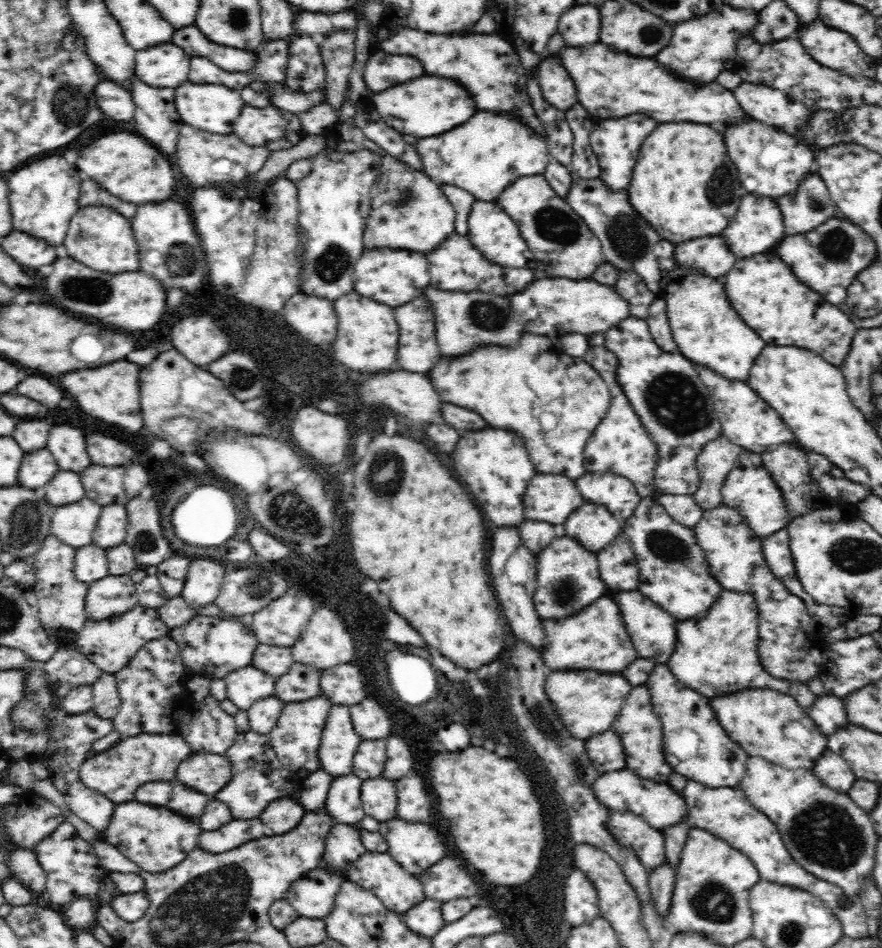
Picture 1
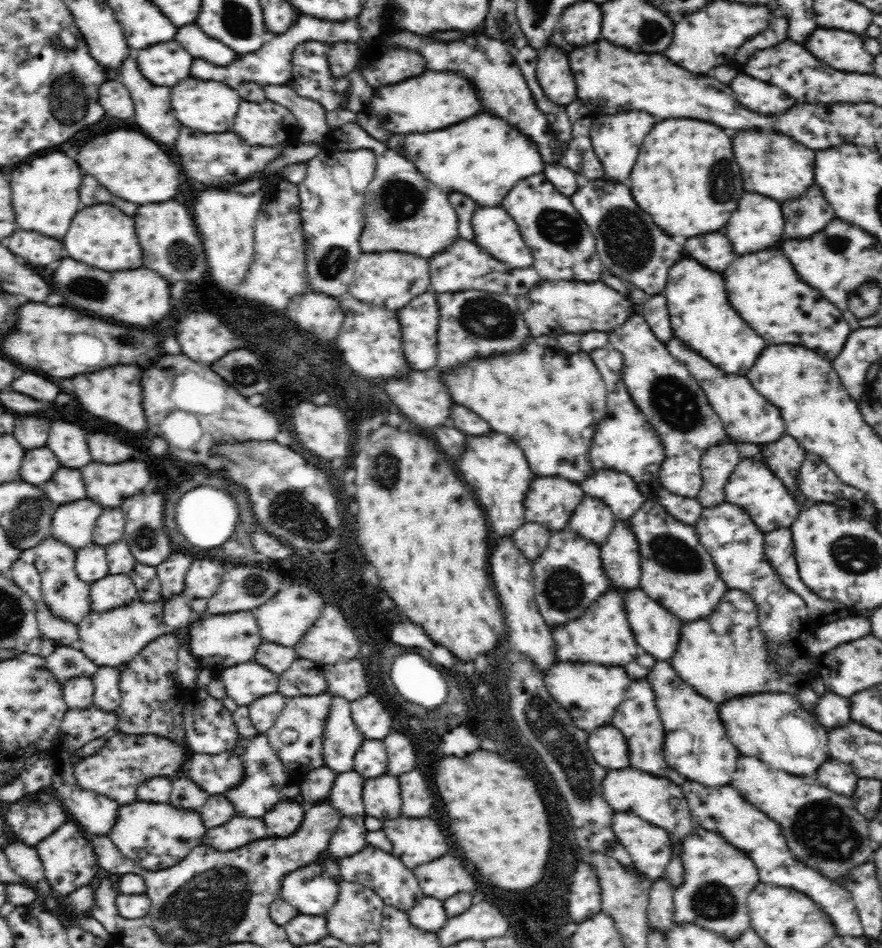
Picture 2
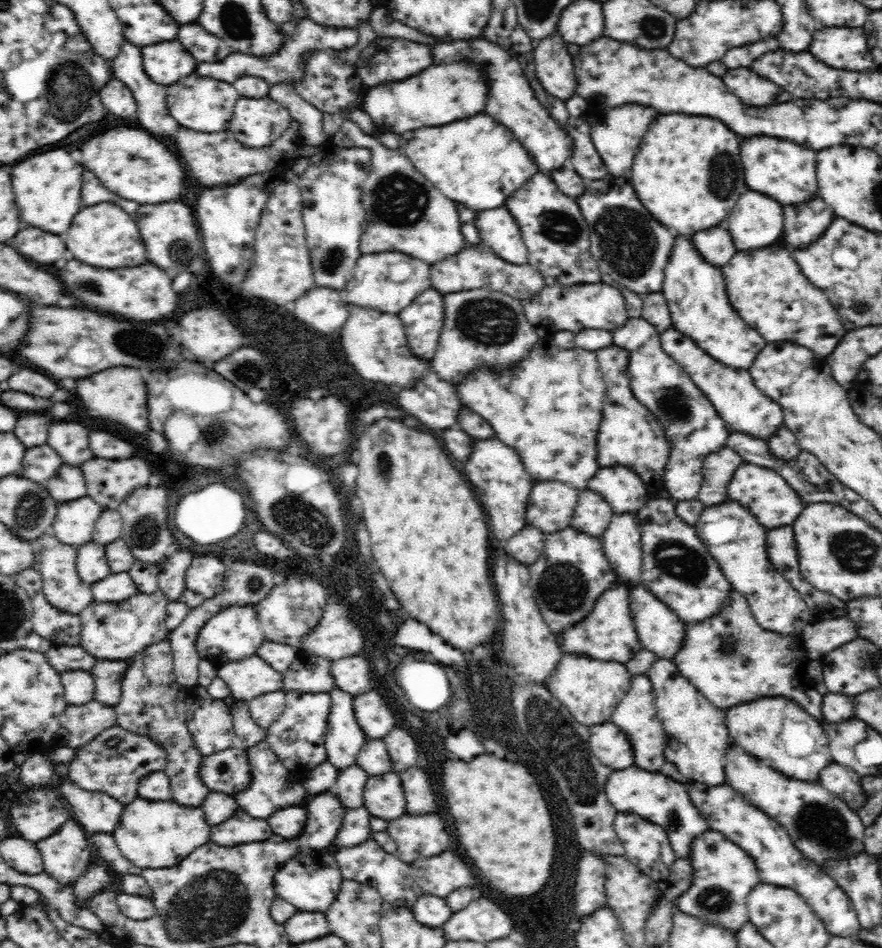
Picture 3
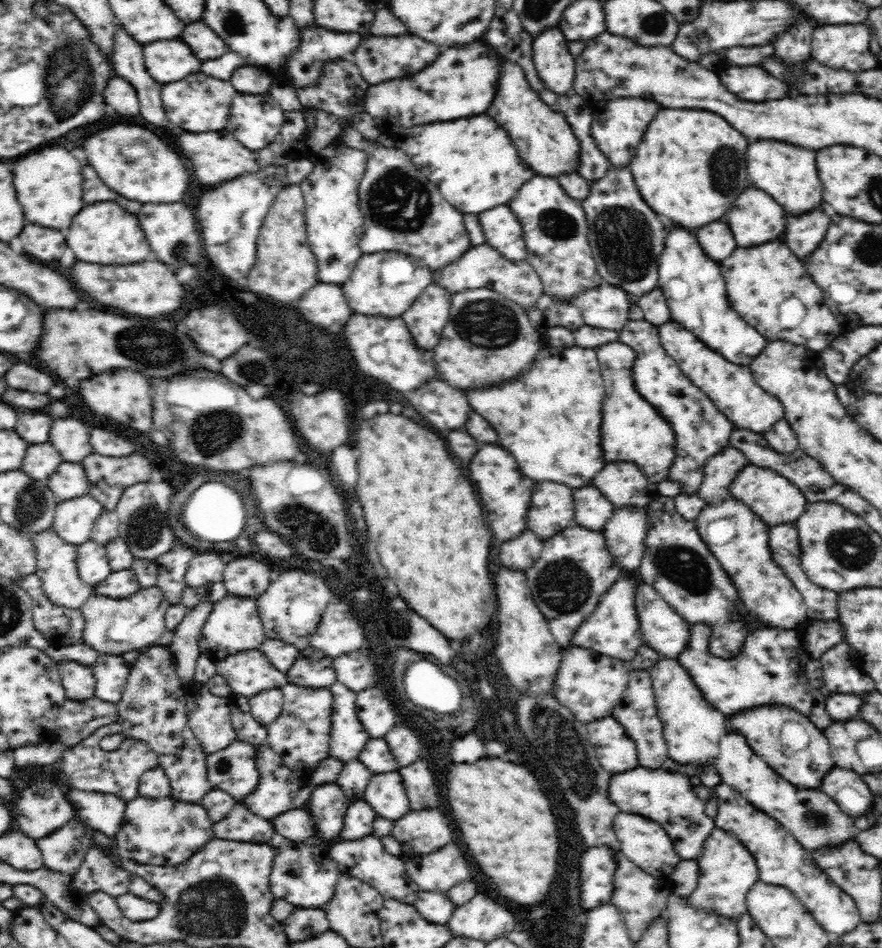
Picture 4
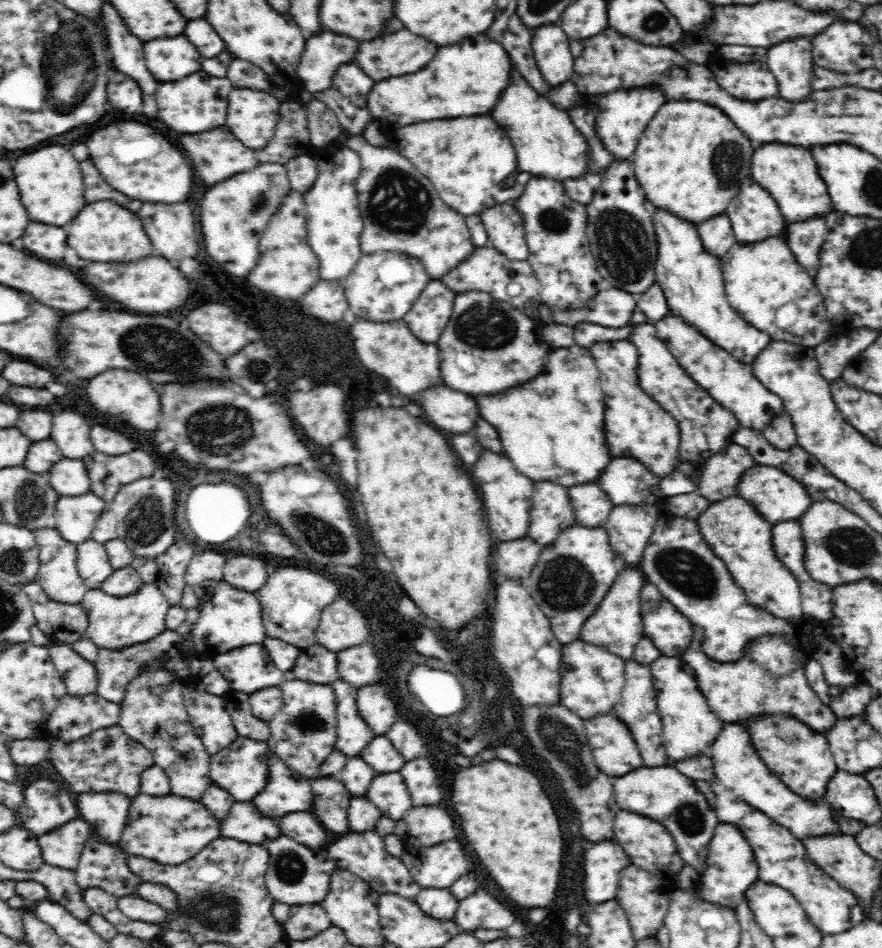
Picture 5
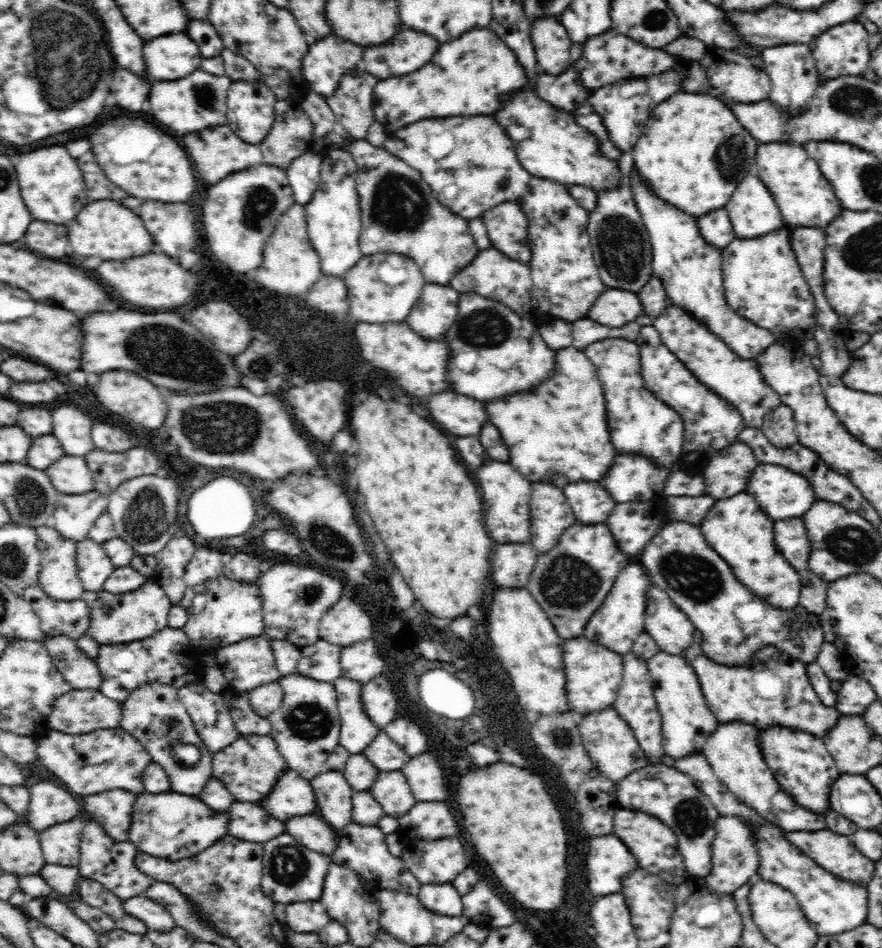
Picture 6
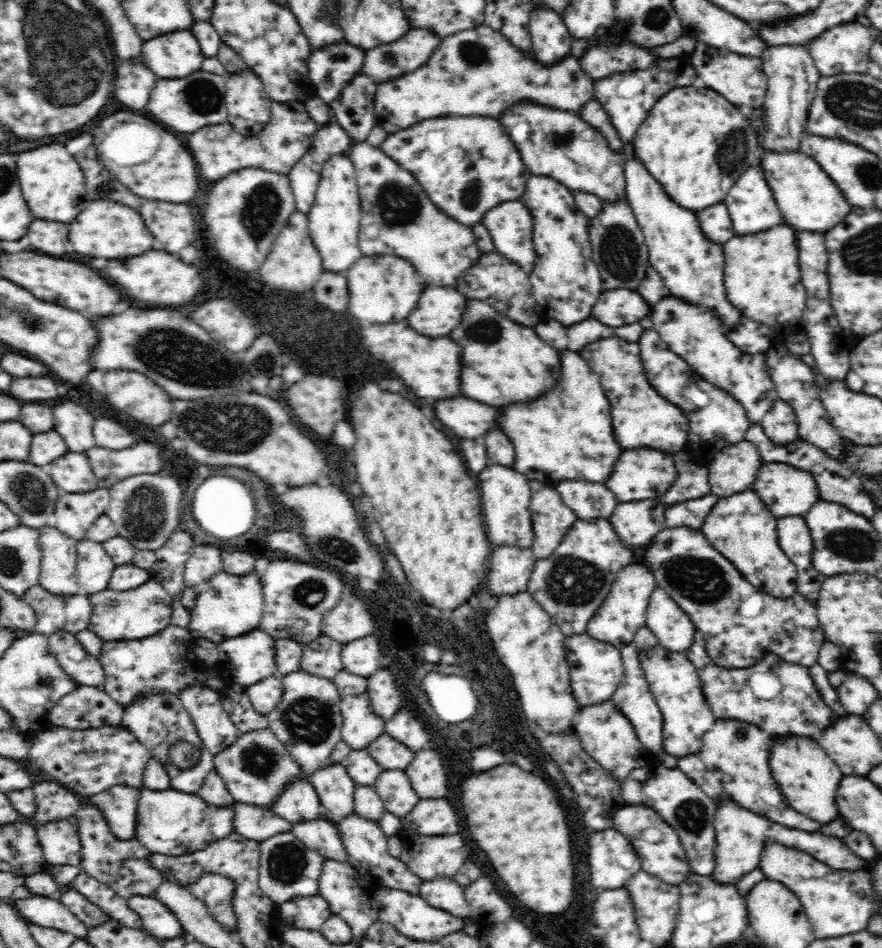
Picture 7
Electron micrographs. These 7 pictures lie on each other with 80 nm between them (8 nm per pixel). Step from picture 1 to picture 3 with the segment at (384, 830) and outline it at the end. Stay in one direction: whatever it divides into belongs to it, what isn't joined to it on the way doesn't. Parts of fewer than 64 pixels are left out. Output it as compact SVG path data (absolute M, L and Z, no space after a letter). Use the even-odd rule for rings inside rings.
M406 814L387 823L385 831L396 842L395 854L409 865L418 857L436 856L450 848L452 838L436 814Z

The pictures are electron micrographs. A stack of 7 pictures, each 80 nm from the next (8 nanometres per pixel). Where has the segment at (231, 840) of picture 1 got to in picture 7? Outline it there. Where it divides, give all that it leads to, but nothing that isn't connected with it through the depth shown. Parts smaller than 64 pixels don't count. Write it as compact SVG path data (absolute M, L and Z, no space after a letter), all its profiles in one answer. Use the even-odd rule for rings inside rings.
M235 803L232 811L234 811L233 830L248 840L261 843L273 836L290 833L292 829L290 821L280 818L272 810L266 810L264 807Z

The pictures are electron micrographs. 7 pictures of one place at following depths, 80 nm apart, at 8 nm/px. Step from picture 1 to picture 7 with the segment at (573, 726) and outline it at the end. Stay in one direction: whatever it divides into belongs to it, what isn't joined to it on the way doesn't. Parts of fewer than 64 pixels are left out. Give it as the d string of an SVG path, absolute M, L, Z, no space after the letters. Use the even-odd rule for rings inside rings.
M588 633L574 635L565 639L564 650L570 667L570 688L580 710L597 705L613 698L623 675L621 650L590 637Z

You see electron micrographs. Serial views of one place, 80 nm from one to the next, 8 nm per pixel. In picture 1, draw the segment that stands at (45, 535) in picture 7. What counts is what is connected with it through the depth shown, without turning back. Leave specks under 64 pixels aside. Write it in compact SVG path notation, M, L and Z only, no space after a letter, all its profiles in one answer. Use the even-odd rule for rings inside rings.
M52 534L42 542L42 546L33 554L30 562L34 567L36 587L33 591L38 599L40 626L54 640L60 638L60 632L82 632L87 621L84 606L89 586L75 578L74 562L75 548L64 544Z

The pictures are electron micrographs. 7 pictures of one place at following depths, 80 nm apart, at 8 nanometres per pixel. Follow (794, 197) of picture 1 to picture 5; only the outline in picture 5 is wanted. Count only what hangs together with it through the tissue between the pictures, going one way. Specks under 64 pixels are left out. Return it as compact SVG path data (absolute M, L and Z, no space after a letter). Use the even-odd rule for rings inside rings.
M814 218L814 220L800 222L800 224L788 224L783 235L783 238L788 240L796 260L813 278L818 272L818 256L826 240L826 232L828 230L826 230L824 218Z

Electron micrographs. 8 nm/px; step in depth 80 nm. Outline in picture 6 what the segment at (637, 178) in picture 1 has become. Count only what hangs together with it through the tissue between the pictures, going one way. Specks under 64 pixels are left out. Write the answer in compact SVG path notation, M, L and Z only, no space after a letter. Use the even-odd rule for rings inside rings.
M678 92L658 104L658 108L654 108L650 120L644 126L642 136L638 138L632 150L633 166L638 168L638 175L652 186L658 199L687 215L696 216L697 219L712 210L720 210L730 200L738 182L748 174L756 174L754 162L759 145L760 143L736 120L732 110L722 104L722 100L706 94Z

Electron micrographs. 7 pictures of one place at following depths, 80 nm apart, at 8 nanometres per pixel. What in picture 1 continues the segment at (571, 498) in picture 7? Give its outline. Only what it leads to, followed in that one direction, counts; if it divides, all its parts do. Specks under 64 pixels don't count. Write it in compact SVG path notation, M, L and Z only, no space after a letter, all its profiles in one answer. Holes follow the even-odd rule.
M585 502L567 516L561 529L585 550L597 554L621 534L621 526L605 506Z

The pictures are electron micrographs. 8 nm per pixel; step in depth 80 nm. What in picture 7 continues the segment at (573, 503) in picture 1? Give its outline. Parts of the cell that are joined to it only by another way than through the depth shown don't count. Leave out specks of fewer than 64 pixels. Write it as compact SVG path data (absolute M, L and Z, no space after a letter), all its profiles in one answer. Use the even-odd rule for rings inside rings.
M532 484L530 514L534 533L532 553L538 559L548 558L562 542L569 528L579 519L576 513L562 502L558 492L546 484Z

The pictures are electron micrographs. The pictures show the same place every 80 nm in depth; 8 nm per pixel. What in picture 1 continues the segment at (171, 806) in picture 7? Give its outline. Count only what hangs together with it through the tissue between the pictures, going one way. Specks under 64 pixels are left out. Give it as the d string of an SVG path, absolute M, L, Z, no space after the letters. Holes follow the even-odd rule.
M134 800L116 806L110 824L100 838L115 846L142 870L159 873L180 864L197 847L198 834L202 831L198 821L190 821L167 806L142 804Z

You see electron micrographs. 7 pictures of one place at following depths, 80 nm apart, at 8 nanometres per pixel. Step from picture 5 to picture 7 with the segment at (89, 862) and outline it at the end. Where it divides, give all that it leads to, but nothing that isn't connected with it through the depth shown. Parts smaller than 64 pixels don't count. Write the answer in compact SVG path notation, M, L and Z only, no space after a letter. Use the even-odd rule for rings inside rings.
M81 802L80 808L75 812L77 825L79 826L79 837L81 840L81 862L79 867L88 875L117 893L120 897L130 898L134 895L150 897L154 888L165 881L164 875L148 865L146 854L148 849L138 842L138 839L120 840L108 827L106 819L102 817L100 809L92 803Z

